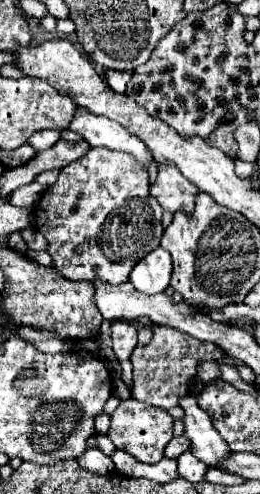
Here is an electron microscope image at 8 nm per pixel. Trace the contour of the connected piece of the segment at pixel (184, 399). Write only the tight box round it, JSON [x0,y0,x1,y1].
[179,393,229,467]

